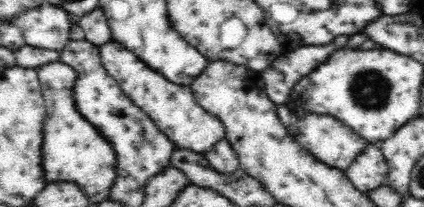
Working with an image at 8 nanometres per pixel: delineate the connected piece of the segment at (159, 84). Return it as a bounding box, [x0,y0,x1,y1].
[99,40,226,154]

